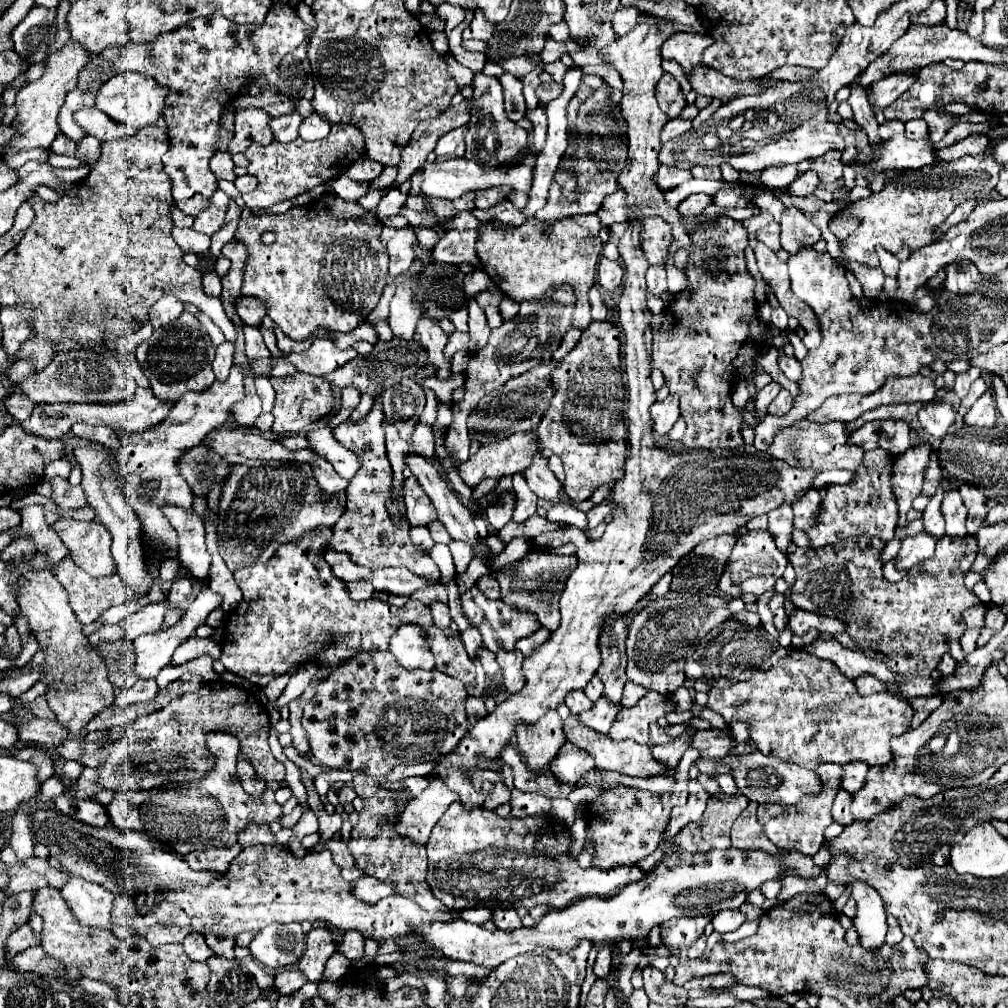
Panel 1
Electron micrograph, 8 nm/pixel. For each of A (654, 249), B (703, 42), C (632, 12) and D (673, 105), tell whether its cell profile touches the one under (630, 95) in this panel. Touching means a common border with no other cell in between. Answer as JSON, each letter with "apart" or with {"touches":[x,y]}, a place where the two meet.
{"A":{"touches":[670,230]},"B":{"touches":[674,33]},"C":{"touches":[634,27]},"D":{"touches":[656,97]}}

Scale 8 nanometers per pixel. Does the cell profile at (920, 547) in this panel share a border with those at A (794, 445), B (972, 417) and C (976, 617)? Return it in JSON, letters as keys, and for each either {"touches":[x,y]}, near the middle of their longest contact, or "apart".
{"A":"apart","B":"apart","C":"apart"}

